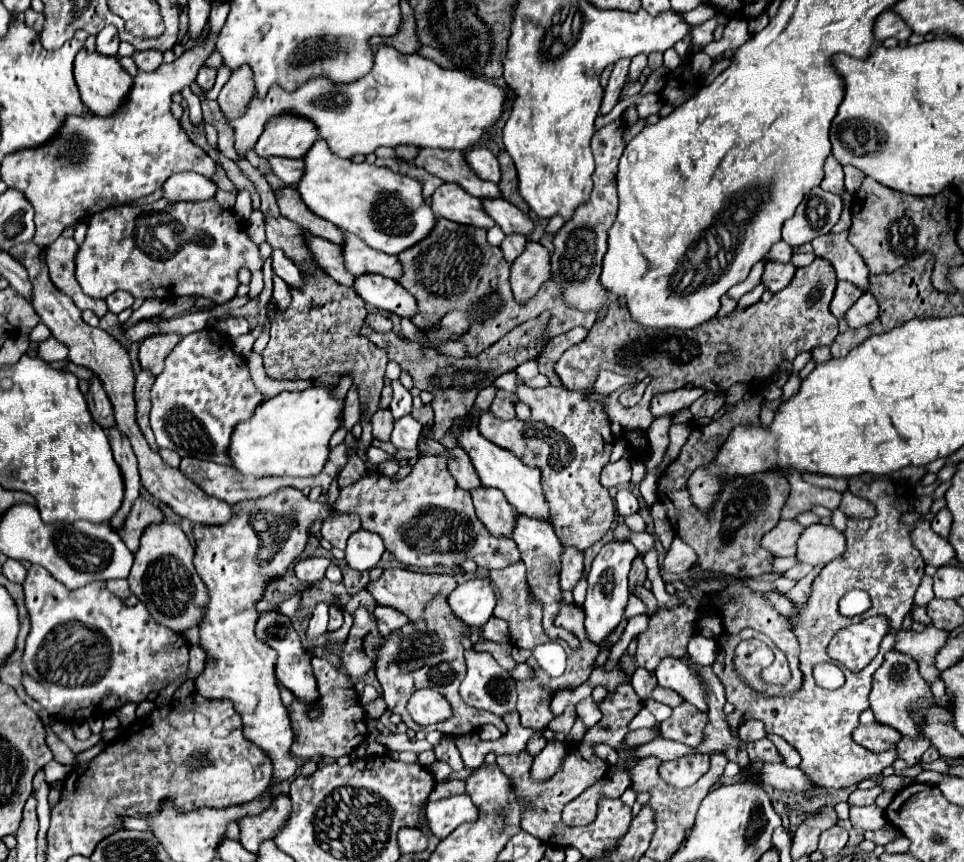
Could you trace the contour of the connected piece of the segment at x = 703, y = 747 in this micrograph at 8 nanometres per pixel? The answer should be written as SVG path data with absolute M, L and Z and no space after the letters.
M692 662L692 668L700 668L700 672L708 672L712 676L712 692L708 694L708 722L704 728L704 738L696 746L696 752L700 754L722 754L730 762L740 764L742 768L750 764L746 744L734 736L730 724L726 722L726 714L722 712L726 700L724 700L724 686L720 684L718 676L712 672L712 668L698 666Z

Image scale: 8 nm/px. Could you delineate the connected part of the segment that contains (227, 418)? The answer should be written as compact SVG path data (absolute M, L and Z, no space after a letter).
M200 330L184 336L168 354L164 372L152 386L150 424L160 448L170 448L180 456L232 464L228 456L230 436L262 400L264 396L252 384L246 360L232 352L230 342L220 332Z

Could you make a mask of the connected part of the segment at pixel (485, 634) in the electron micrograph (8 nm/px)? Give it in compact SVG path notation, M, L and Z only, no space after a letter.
M492 616L484 626L482 626L482 640L490 640L490 642L510 642L510 630L508 630L508 622L502 618Z

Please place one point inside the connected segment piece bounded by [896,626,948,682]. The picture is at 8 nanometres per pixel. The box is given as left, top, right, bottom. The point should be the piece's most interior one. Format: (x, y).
(921, 647)

